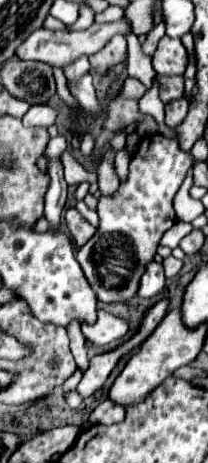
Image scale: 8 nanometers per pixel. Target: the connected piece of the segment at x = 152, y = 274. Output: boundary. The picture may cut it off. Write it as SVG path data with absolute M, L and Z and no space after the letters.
M151 262L141 278L139 286L139 296L141 298L153 298L165 288L165 276L163 276L163 266L159 262Z

